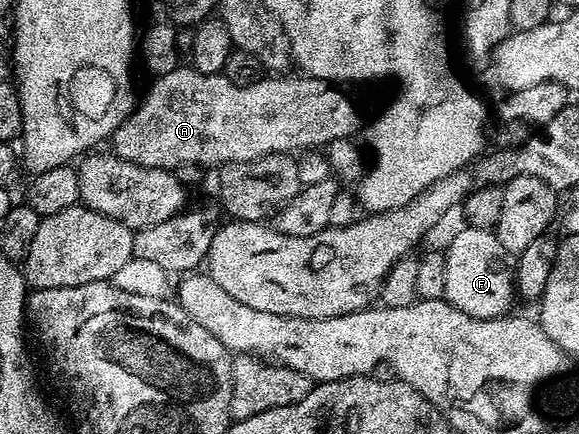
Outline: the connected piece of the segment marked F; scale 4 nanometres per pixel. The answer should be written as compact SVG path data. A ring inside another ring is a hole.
M462 227L462 230L450 241L450 246L444 252L446 262L446 296L460 311L472 315L476 319L492 319L504 317L511 312L516 298L516 261L504 243L500 243L497 232L488 229L471 229Z

